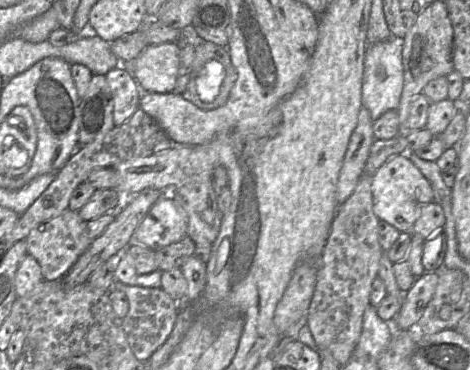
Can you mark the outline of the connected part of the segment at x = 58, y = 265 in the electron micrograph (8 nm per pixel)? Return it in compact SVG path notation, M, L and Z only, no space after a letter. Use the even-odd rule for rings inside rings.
M66 209L59 216L30 232L25 239L27 254L39 264L44 280L61 280L87 250L93 240L89 239L86 226L87 222L79 216L77 211Z

